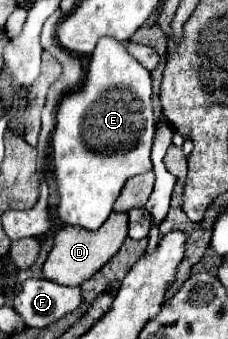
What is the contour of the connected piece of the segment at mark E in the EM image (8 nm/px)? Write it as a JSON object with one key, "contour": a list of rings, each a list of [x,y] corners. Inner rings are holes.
{"contour":[[[101,38],[91,54],[89,70],[79,92],[61,100],[53,132],[53,164],[59,192],[57,218],[65,226],[99,228],[113,212],[113,204],[129,178],[151,170],[151,138],[155,118],[151,110],[149,72],[113,38]]]}

